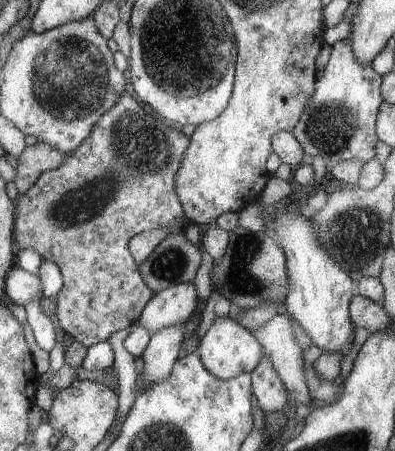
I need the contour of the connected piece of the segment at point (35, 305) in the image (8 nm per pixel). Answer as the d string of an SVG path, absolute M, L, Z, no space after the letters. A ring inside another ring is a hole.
M34 297L34 301L30 301L25 306L25 310L27 311L28 324L33 329L37 346L49 352L58 343L58 335L56 335L56 327L54 327L51 317L46 314L46 311L42 311L42 307L40 307L40 299L42 298Z

